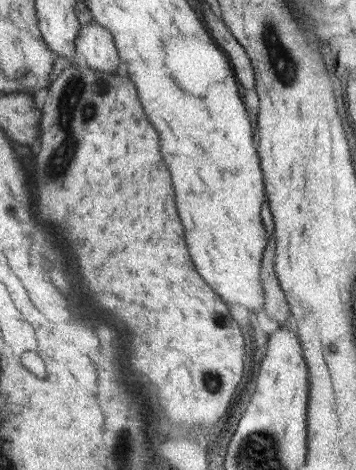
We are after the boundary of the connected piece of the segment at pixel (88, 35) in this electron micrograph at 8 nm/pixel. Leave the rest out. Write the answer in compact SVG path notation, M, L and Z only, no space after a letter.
M96 22L80 26L74 40L75 49L83 55L88 69L98 73L117 73L120 58L114 47L112 34Z

